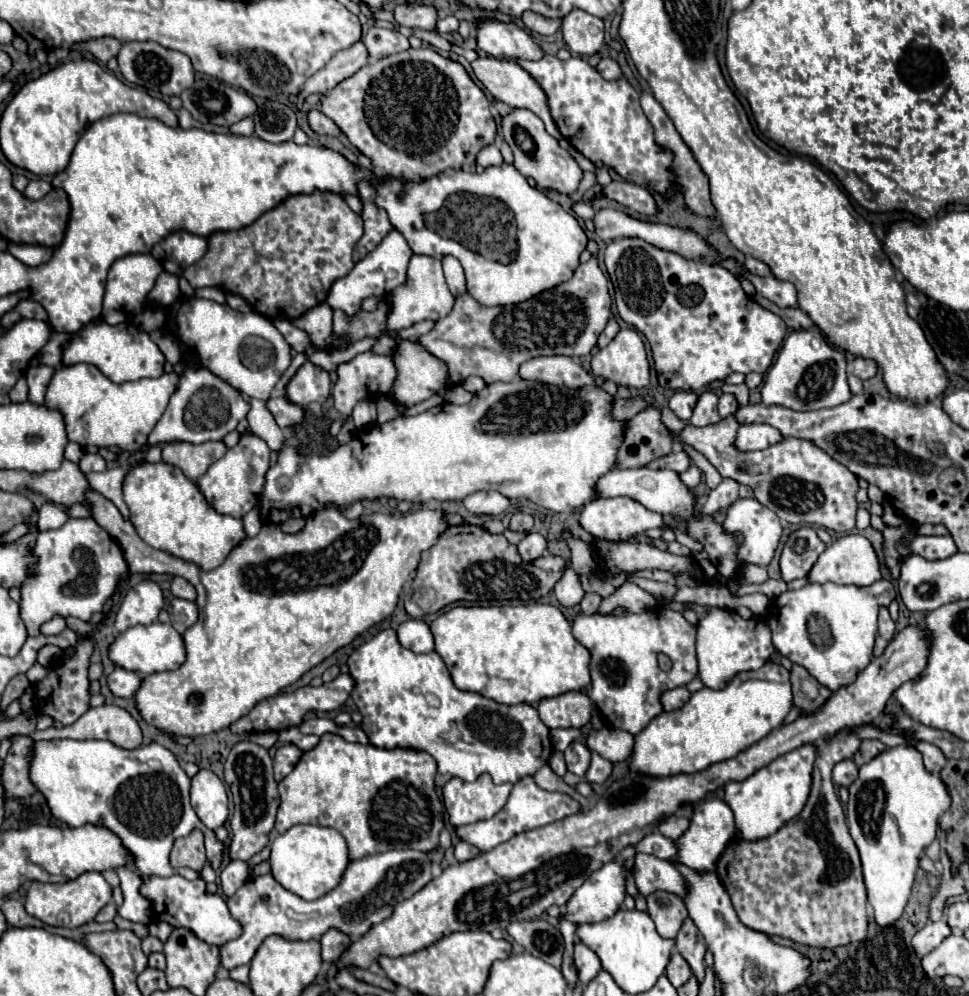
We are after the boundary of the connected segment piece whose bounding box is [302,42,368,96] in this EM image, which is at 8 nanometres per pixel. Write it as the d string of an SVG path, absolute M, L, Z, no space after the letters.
M356 42L356 44L352 44L352 48L336 52L336 56L332 56L332 60L320 72L316 72L312 78L308 78L302 94L304 96L314 94L314 92L326 94L336 84L350 78L354 72L358 72L366 64L368 64L368 50L362 42Z

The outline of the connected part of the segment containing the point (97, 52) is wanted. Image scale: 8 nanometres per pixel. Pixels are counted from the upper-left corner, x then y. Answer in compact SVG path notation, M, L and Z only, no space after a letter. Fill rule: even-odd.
M96 38L96 40L88 40L88 42L78 42L70 50L90 52L98 62L106 64L110 58L114 58L118 54L120 46L122 46L122 42L116 38Z

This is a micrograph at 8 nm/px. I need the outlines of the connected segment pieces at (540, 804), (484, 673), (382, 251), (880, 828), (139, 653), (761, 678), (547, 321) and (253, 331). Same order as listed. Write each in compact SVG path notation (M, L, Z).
M524 776L520 778L512 792L510 792L510 798L506 802L506 806L496 814L492 816L490 820L480 820L476 824L466 824L466 826L460 826L458 828L458 836L476 846L480 852L488 852L492 848L496 848L498 844L514 838L516 834L522 834L526 830L532 830L532 828L540 828L544 824L550 824L550 822L556 822L556 820L562 820L566 816L572 816L572 814L578 814L580 812L580 804L570 798L568 794L562 794L562 792L548 792L544 788L540 788L532 776Z
M552 604L526 606L454 606L430 624L434 650L444 660L456 688L482 694L500 704L536 704L570 690L584 692L590 684L590 652L572 636L572 626Z
M392 230L376 250L372 250L364 260L360 260L352 272L340 280L336 280L328 292L328 304L332 308L338 308L342 312L346 312L348 316L356 314L360 310L360 302L362 298L368 296L380 296L390 292L392 288L400 286L406 280L406 268L408 268L408 260L412 258L412 250L408 246L408 242L404 240L404 236L396 230Z
M914 746L886 748L860 768L858 780L850 786L848 828L862 860L868 904L876 924L892 926L904 912L920 854L936 838L938 818L948 810L948 788L938 774L924 768Z
M152 622L148 626L134 626L128 628L126 632L120 632L114 638L114 642L108 646L108 658L124 670L132 670L140 676L148 676L154 672L176 670L186 660L186 648L182 636L172 628L172 624Z
M766 662L756 672L738 674L732 684L722 690L702 688L694 692L682 708L658 714L634 736L630 770L648 772L648 776L674 776L680 772L696 774L744 752L778 728L790 712L792 690L788 676L790 674L782 664Z
M588 240L588 250L594 252L594 258L588 264L580 264L572 280L522 304L486 308L468 292L458 296L452 312L444 320L438 320L428 334L418 338L430 354L448 364L448 384L462 384L468 376L480 376L486 384L512 382L518 378L520 364L530 358L552 354L580 358L590 354L612 314L612 300L606 276L596 262L596 242Z
M192 298L174 318L174 336L192 348L202 364L248 398L268 400L276 382L290 366L290 346L276 326L256 312L236 312L228 304Z

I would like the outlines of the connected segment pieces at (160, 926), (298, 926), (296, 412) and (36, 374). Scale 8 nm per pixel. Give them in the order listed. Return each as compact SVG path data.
M154 920L148 924L148 930L150 930L150 934L152 934L152 936L160 938L162 942L166 942L168 932L172 932L172 930L170 930L170 924L164 924L164 922L154 922Z
M390 850L354 860L332 892L310 902L284 890L270 874L252 876L236 894L226 898L232 918L242 926L242 934L220 946L220 964L226 970L248 964L268 936L282 936L284 940L318 940L326 930L336 928L350 936L350 940L358 940L370 926L386 920L398 902L414 896L430 880L430 858L418 850Z
M286 396L270 398L266 404L268 404L268 410L280 428L294 426L294 424L300 424L304 420L304 410L296 404L292 404Z
M32 366L28 368L26 372L26 378L28 378L28 400L32 400L34 404L42 404L44 402L44 394L46 394L46 386L52 378L52 372L54 368L50 366Z

